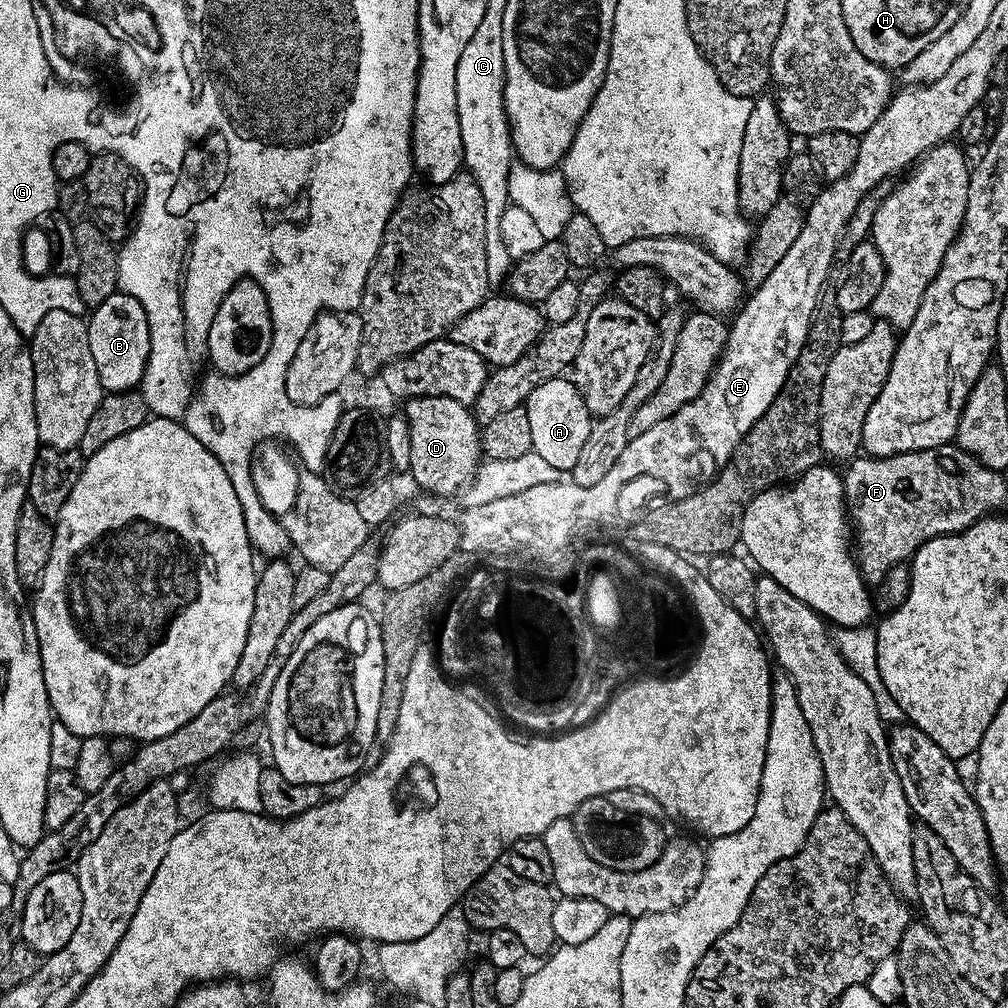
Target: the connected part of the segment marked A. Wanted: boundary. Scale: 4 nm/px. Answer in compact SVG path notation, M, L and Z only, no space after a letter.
M568 378L544 381L530 393L523 407L526 418L530 418L532 451L538 453L545 462L550 462L550 466L557 468L561 474L571 473L594 423L594 417L576 385Z

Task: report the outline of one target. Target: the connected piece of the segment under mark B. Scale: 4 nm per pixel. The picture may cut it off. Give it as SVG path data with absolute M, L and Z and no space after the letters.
M117 290L87 317L90 334L90 354L98 366L98 378L105 393L130 392L139 389L140 379L150 354L150 326L142 302Z

